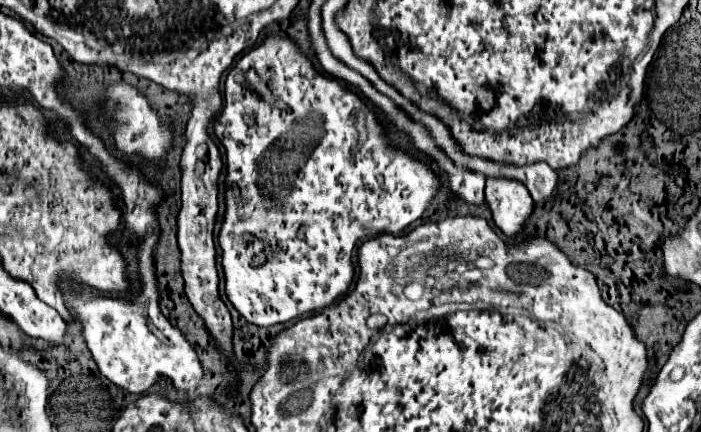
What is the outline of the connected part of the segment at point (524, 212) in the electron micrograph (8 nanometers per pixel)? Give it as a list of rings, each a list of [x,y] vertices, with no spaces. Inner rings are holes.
[[[486,178],[486,202],[492,208],[496,226],[506,236],[516,236],[534,208],[534,200],[528,196],[524,184],[508,178]]]

